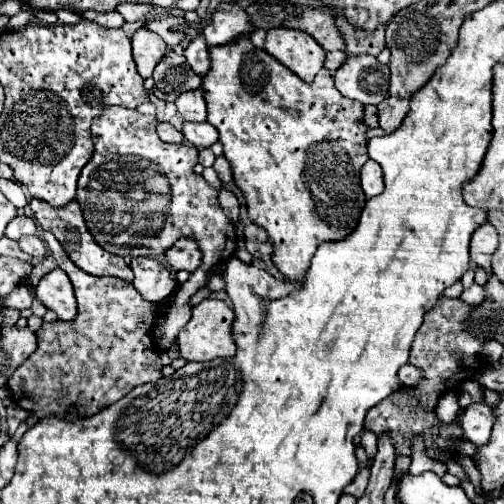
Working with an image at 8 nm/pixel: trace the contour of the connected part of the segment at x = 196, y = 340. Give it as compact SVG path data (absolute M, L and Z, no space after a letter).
M204 299L202 303L192 307L192 319L178 333L180 357L186 361L210 361L214 357L232 357L236 353L236 345L230 335L230 327L234 321L234 311L220 299Z

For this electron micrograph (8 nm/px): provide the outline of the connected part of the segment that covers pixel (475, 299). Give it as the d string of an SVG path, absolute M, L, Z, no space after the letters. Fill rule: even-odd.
M474 283L470 288L465 289L460 299L467 303L467 304L473 304L473 306L480 304L485 297L485 291L484 288L480 285L476 285L477 283Z

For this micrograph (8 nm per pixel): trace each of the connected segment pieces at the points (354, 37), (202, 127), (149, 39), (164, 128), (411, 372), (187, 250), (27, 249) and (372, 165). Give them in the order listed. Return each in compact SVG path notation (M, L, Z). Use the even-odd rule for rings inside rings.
M344 17L336 19L338 29L346 41L346 53L348 55L378 55L384 49L384 29L378 29L378 33L364 33L354 29Z
M184 123L182 133L198 149L210 149L220 139L210 123Z
M138 29L132 37L132 55L134 55L134 63L138 67L138 73L148 79L152 77L154 65L158 65L158 61L166 55L168 45L164 43L164 39L148 29Z
M158 123L156 131L158 131L158 137L162 141L168 141L168 143L180 143L182 141L182 133L176 131L170 123Z
M410 363L402 365L402 369L398 373L400 373L400 381L402 381L404 387L414 387L414 385L418 385L418 381L422 381L420 369L414 367L414 365L410 365Z
M178 239L176 245L172 245L166 253L166 263L170 265L170 269L174 271L180 271L180 269L186 269L186 271L194 271L198 265L200 265L200 249L194 241L190 239Z
M36 235L20 237L18 243L20 243L20 249L22 249L24 253L28 253L28 255L32 255L32 257L36 257L36 259L42 259L42 257L48 253L46 243L44 243L40 237L36 237Z
M368 159L360 171L360 181L362 181L362 189L366 193L366 197L376 197L384 191L384 179L382 179L382 169L376 161Z

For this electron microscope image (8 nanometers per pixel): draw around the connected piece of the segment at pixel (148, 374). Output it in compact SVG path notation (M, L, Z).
M42 233L42 239L74 285L78 313L72 321L58 319L44 323L36 331L38 347L8 379L8 389L18 407L40 419L50 413L64 415L72 405L80 415L88 417L116 403L136 385L160 379L162 363L152 341L158 305L142 299L130 281L94 277L78 269L52 233Z

